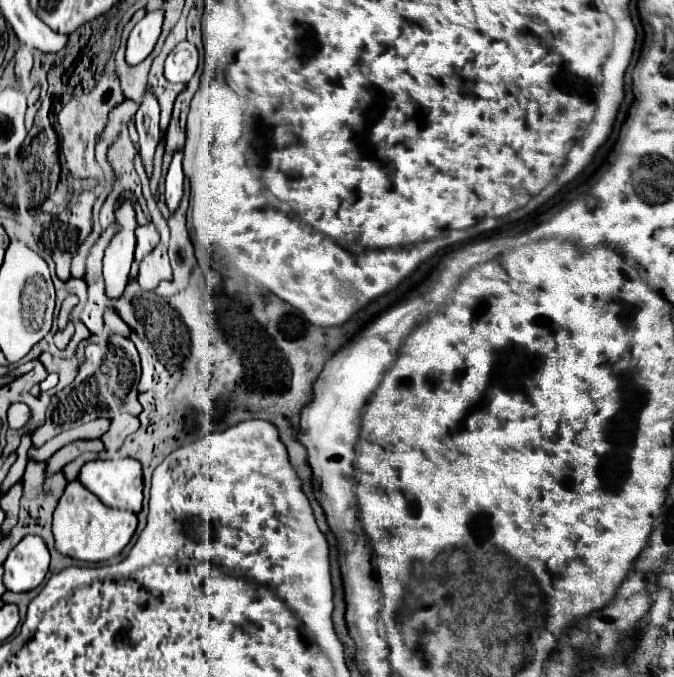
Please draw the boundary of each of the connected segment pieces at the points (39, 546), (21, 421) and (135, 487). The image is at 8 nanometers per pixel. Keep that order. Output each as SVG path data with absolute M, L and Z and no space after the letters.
M25 536L7 556L3 582L11 592L29 592L37 588L49 570L49 550L39 536Z
M13 404L9 408L9 428L23 428L31 418L31 408L27 404Z
M113 458L113 460L95 460L87 462L81 468L79 482L87 486L99 500L111 508L125 508L131 512L139 512L143 508L143 470L135 458Z

